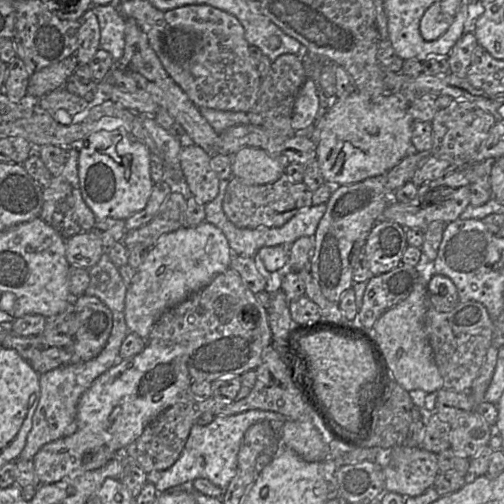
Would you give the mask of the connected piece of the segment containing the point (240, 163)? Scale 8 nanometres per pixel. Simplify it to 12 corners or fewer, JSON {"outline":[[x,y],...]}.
{"outline":[[261,148],[233,156],[233,176],[248,185],[277,181],[288,161]]}

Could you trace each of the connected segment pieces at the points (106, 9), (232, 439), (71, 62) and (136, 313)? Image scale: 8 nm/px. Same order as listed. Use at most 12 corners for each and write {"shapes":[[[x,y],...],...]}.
{"shapes":[[[116,3],[92,7],[100,48],[118,62],[125,49],[125,18]],[[248,410],[196,422],[177,461],[147,473],[158,493],[197,478],[225,492],[247,429],[280,413]],[[73,54],[32,72],[27,97],[64,86],[77,66]],[[207,221],[162,235],[125,298],[148,339],[168,309],[231,267]]]}

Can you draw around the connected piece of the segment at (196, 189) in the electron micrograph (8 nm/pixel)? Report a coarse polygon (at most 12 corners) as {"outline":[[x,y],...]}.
{"outline":[[185,141],[180,166],[187,193],[206,204],[219,193],[212,154]]}

